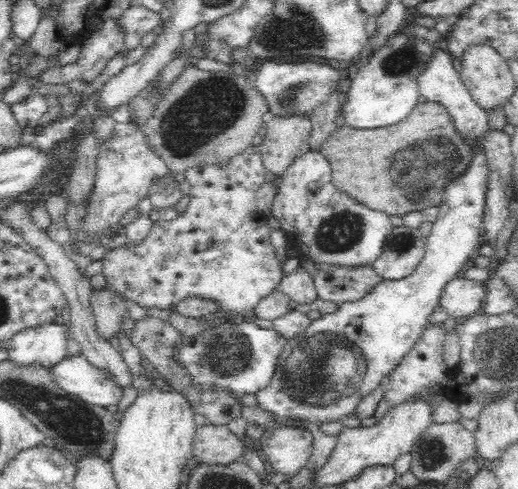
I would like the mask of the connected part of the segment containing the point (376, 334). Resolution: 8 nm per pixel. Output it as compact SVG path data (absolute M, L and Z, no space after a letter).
M481 152L477 153L477 156L473 159L469 170L461 175L456 182L449 183L448 186L444 187L442 203L438 206L439 216L431 223L431 233L425 237L425 253L424 257L420 260L420 263L416 266L414 271L402 279L397 280L382 280L377 283L366 295L362 295L360 299L350 300L350 301L340 301L337 303L337 309L334 313L322 314L318 319L310 321L308 327L288 339L282 349L280 357L278 357L277 366L275 369L275 374L273 375L270 385L259 391L255 396L259 402L259 407L263 410L270 411L270 413L277 413L282 417L290 417L292 419L307 419L308 421L316 422L318 424L322 422L333 422L342 418L343 415L351 415L356 407L357 403L370 395L376 387L378 387L382 378L389 375L389 373L400 363L400 359L406 355L412 349L414 343L418 341L420 335L422 335L424 328L426 327L428 316L436 309L438 306L438 299L440 299L440 293L444 289L444 285L450 281L452 278L456 278L456 275L464 269L464 264L468 261L468 258L478 249L477 239L479 239L479 228L480 223L483 222L483 211L484 211L484 200L482 200L482 195L484 195L484 175L486 175L486 166L484 166L484 159L482 159Z

